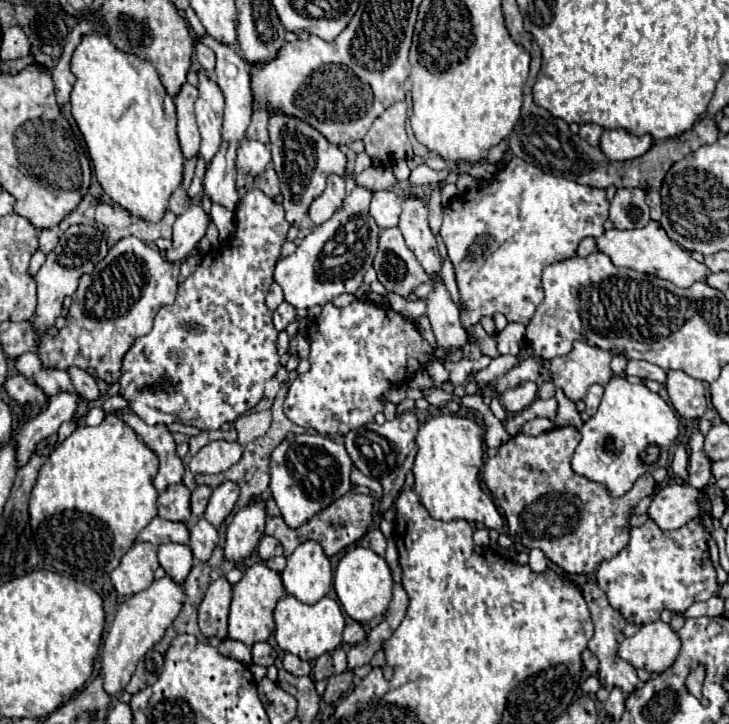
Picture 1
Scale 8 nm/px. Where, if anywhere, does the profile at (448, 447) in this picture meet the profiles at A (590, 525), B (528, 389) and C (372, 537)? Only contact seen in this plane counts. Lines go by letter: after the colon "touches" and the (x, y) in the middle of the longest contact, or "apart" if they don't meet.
A: touches (492, 495)
B: apart
C: apart

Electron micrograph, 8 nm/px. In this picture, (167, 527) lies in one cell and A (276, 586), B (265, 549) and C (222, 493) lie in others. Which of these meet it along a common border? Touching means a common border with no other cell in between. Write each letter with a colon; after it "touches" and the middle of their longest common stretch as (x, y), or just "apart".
A: apart
B: apart
C: apart

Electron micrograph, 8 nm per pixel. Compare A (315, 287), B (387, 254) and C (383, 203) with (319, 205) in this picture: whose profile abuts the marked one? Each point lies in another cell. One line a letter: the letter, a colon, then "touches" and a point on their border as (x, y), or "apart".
A: touches (333, 213)
B: apart
C: apart

